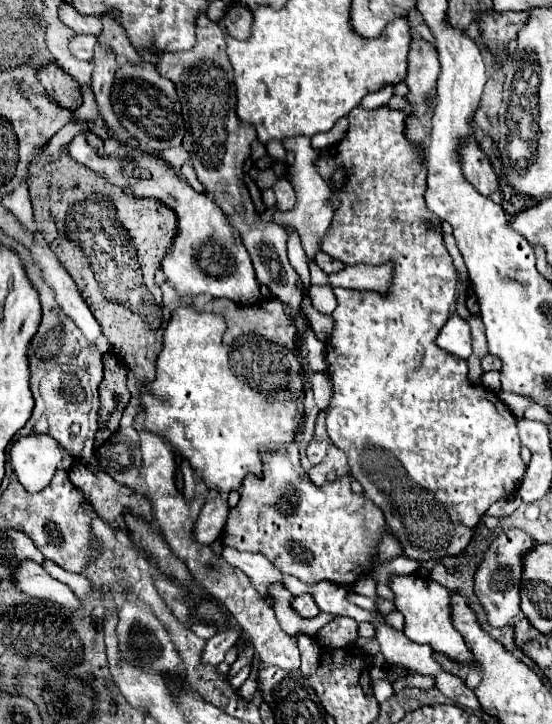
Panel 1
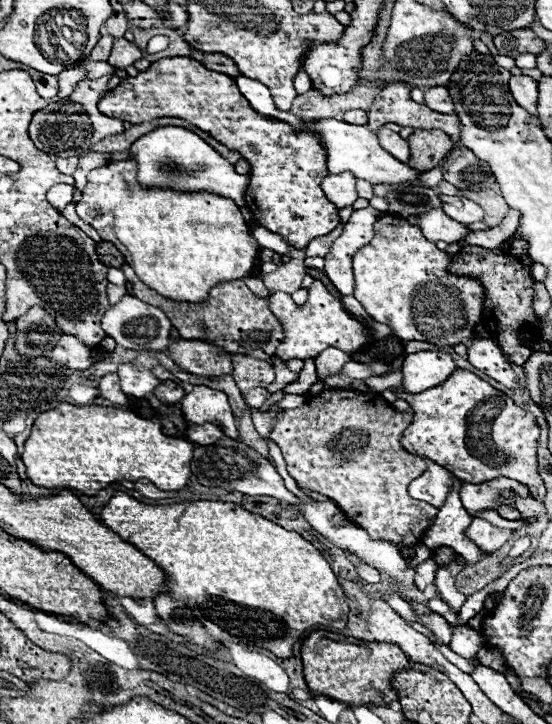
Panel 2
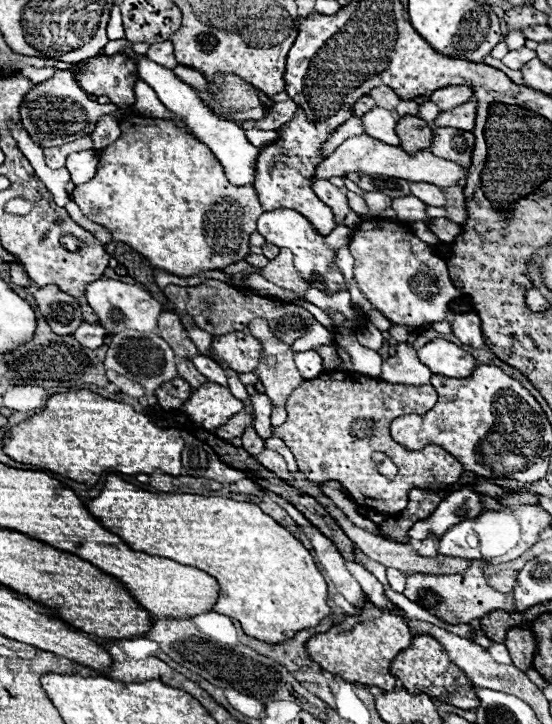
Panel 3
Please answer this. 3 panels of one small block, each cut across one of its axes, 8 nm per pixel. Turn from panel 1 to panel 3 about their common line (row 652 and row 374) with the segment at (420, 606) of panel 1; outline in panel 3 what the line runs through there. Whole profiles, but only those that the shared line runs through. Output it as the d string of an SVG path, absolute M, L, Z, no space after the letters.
M436 338L422 346L418 350L418 358L434 374L442 374L448 378L466 378L480 364L474 356L444 338Z

